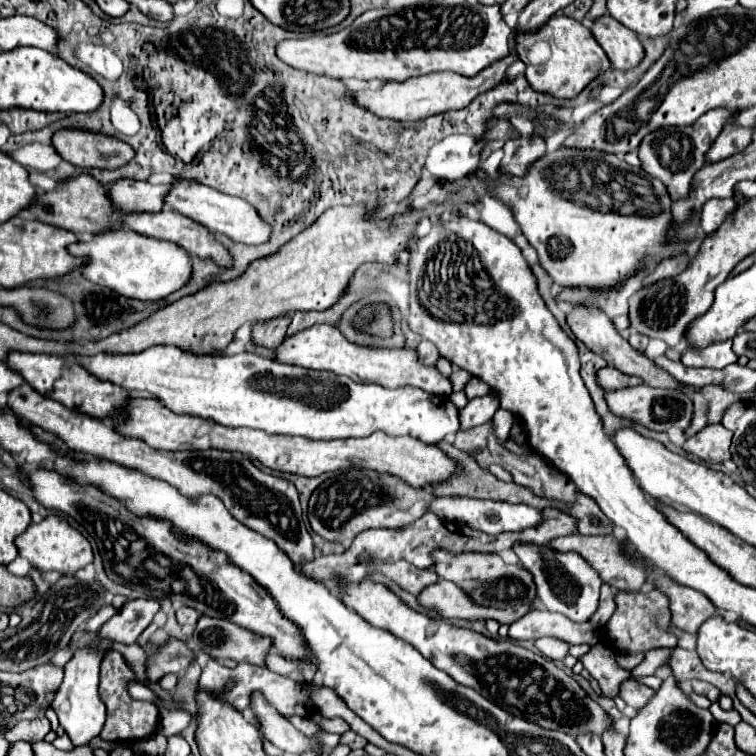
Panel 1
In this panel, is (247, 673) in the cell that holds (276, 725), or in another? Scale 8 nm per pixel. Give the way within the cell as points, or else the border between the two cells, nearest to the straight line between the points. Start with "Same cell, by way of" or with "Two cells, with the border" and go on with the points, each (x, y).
Two cells, with the border (249, 711), (251, 694), (253, 692), (259, 691), (265, 695), (265, 698), (271, 704), (273, 704), (273, 706), (286, 719), (289, 719)

